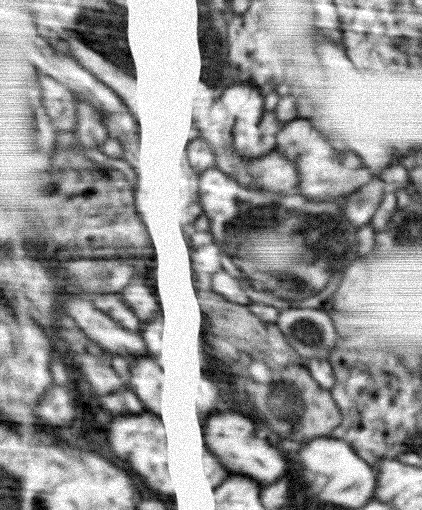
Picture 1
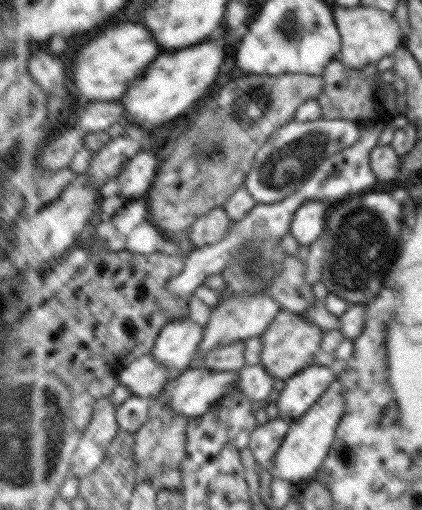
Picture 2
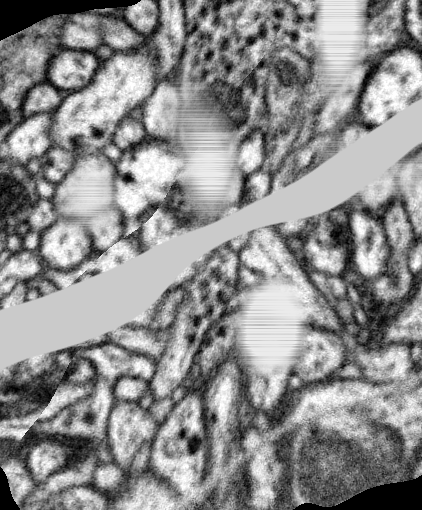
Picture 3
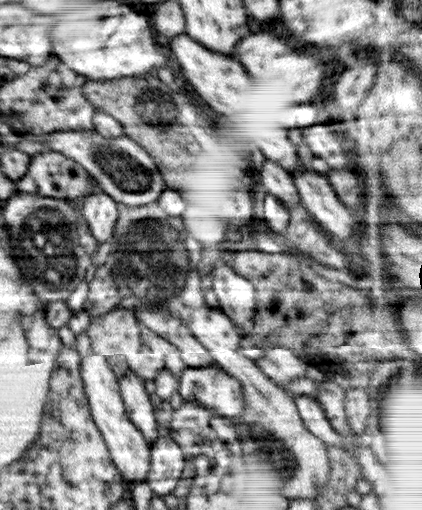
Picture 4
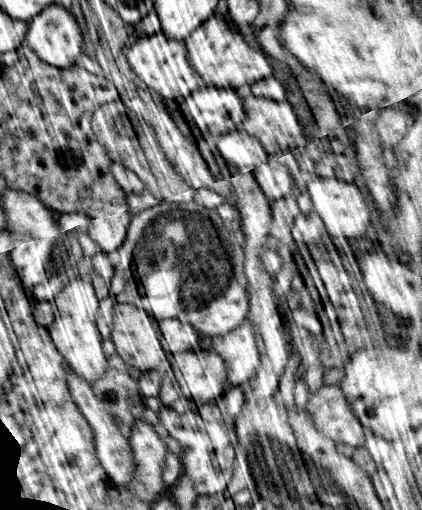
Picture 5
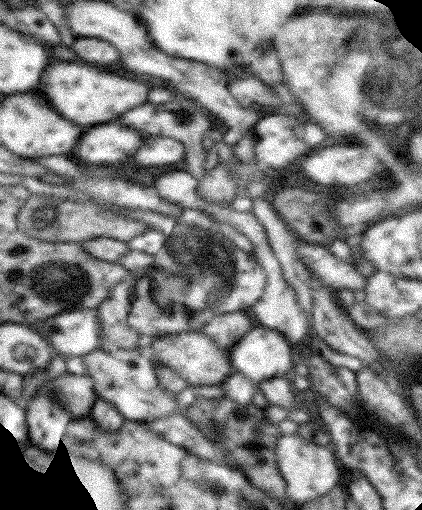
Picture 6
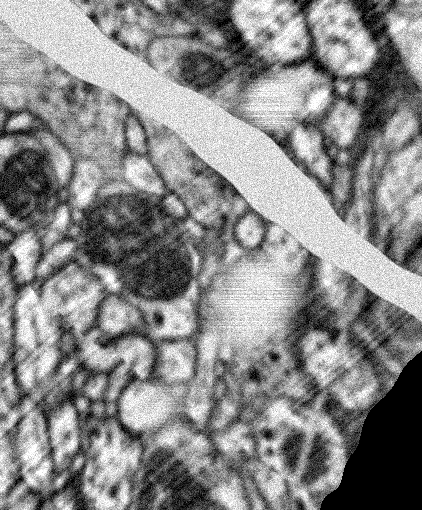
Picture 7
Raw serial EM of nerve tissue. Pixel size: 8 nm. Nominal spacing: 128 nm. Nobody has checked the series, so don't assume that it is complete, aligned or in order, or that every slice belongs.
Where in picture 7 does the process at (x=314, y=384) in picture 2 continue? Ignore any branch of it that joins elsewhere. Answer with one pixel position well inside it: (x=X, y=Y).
(x=65, y=435)

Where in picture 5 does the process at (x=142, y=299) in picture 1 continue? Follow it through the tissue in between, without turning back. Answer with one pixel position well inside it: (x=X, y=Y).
(x=274, y=179)

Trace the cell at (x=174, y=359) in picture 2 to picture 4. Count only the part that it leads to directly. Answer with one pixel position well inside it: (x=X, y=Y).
(x=148, y=264)

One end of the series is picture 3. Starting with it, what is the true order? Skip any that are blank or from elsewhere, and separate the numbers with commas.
3, 6, 5, 7, 1, 4, 2

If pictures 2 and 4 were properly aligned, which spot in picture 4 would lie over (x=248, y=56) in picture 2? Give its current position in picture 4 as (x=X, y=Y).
(x=164, y=62)

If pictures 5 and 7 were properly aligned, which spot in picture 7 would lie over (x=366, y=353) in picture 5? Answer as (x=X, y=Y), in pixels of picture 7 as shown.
(x=273, y=400)

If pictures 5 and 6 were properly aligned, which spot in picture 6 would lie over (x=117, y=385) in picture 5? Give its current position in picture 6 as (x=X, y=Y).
(x=225, y=413)

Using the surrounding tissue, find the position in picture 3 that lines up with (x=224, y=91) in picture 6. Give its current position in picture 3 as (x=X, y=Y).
(x=413, y=336)

